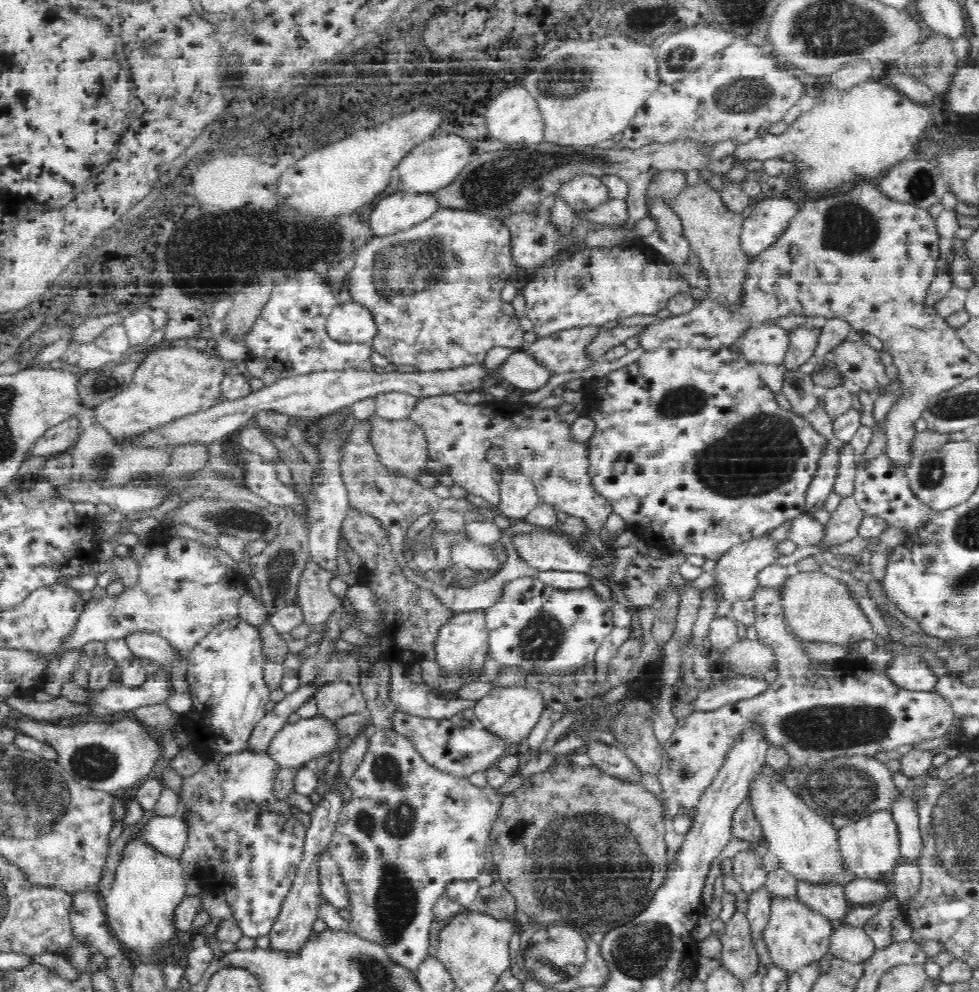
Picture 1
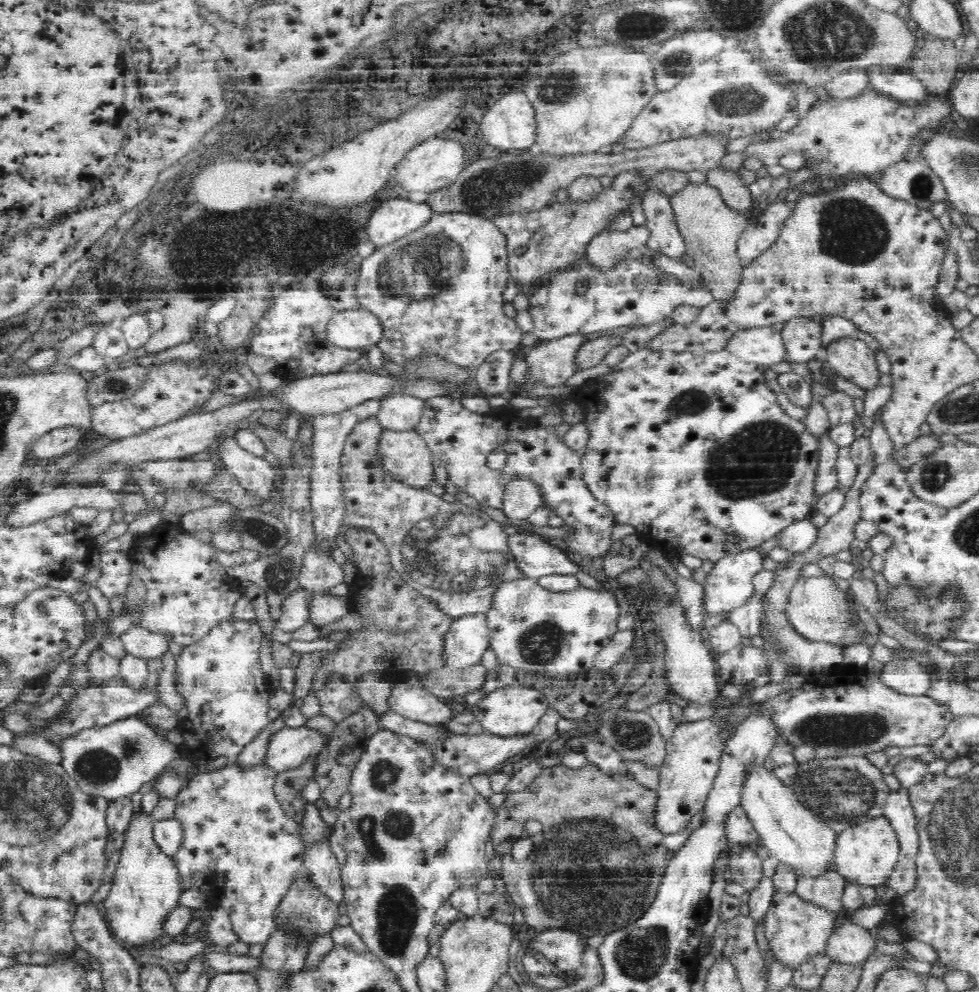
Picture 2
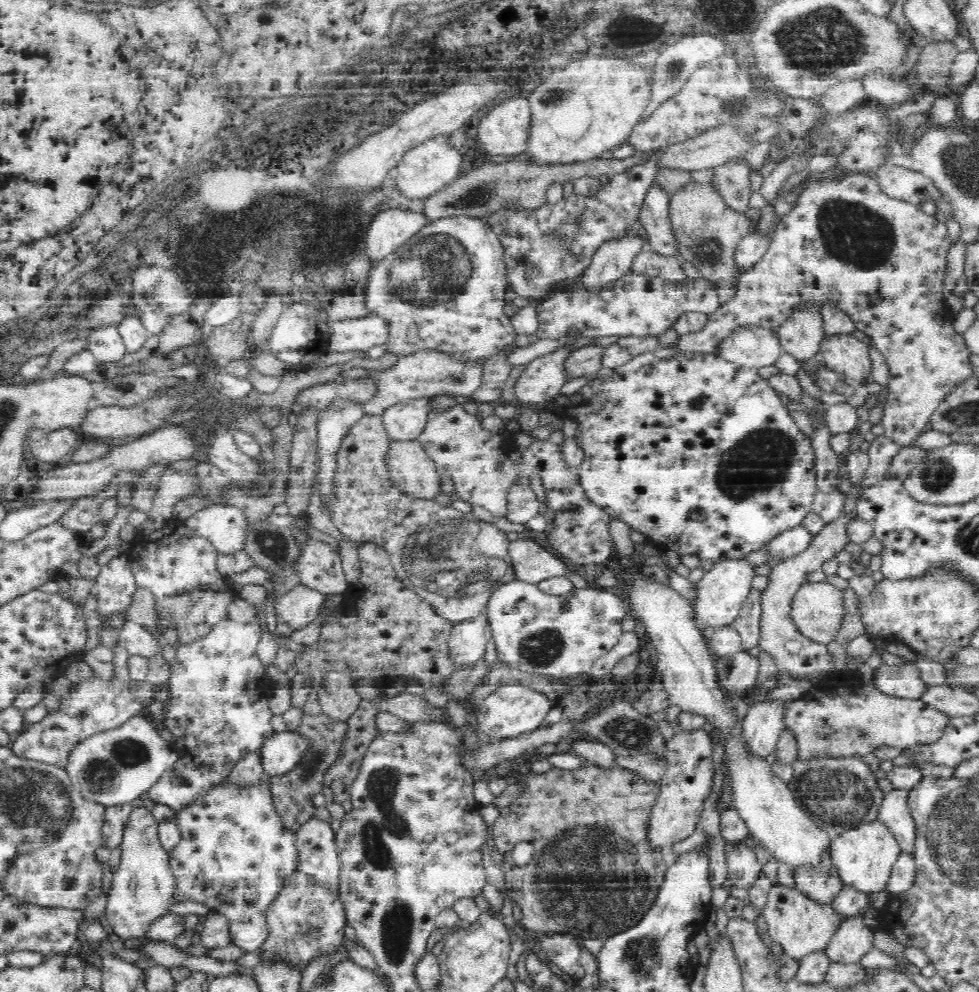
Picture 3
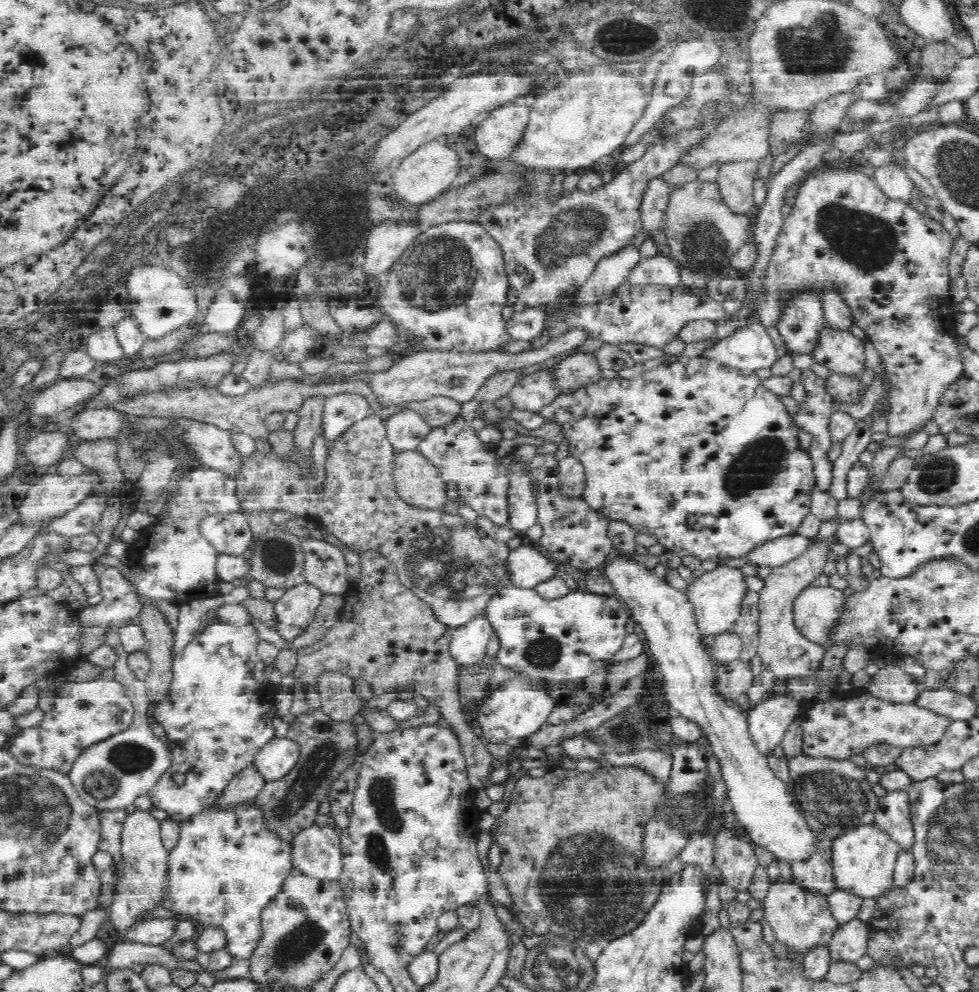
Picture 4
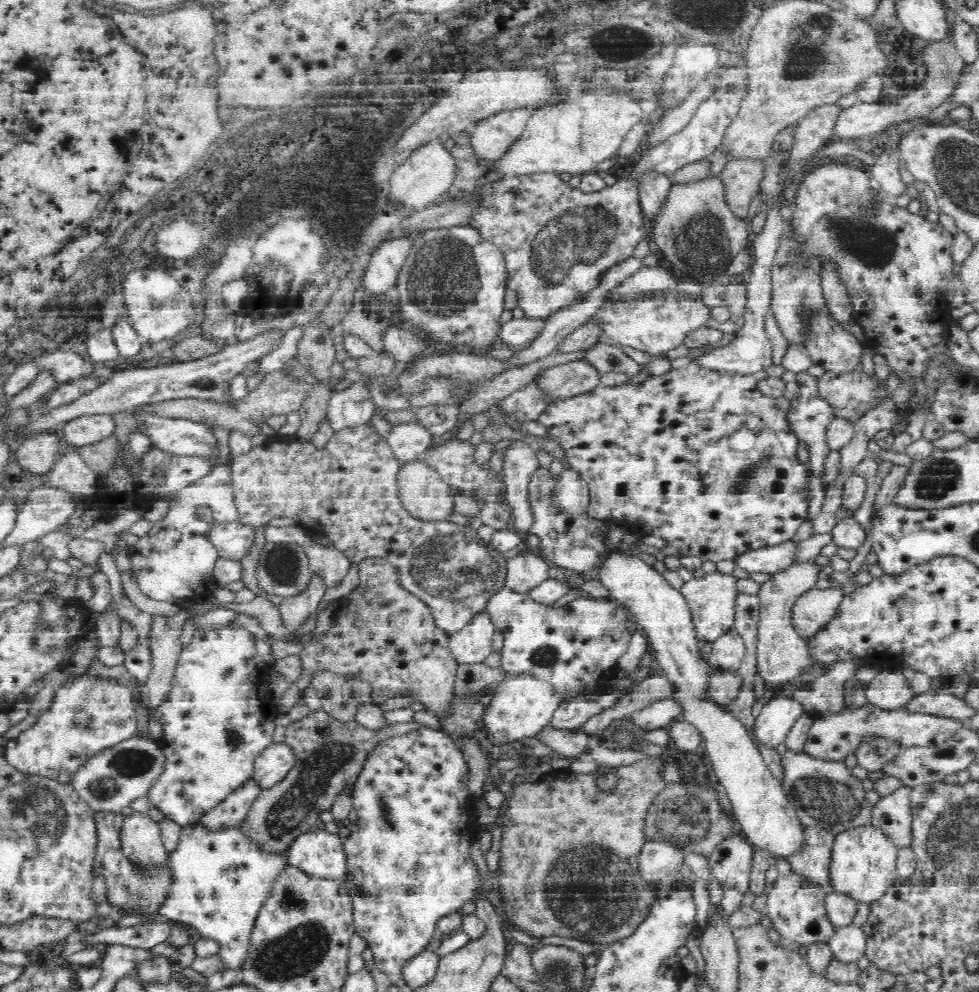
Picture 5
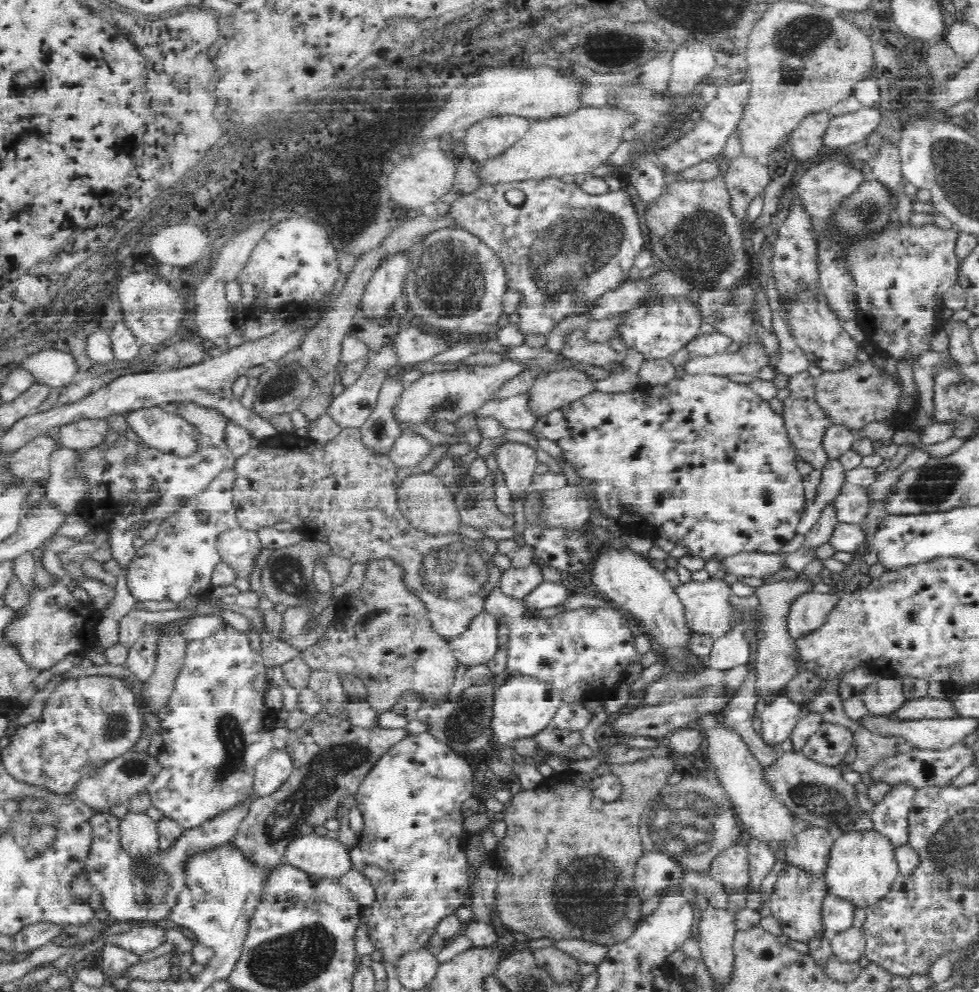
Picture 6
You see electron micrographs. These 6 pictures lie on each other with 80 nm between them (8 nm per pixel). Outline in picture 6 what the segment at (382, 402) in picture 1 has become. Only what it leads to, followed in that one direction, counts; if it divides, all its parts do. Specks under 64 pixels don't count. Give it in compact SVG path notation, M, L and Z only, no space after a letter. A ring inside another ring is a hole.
M403 433L392 448L389 459L396 470L414 468L430 454L430 450L432 446L424 437L420 435L412 437L408 433Z

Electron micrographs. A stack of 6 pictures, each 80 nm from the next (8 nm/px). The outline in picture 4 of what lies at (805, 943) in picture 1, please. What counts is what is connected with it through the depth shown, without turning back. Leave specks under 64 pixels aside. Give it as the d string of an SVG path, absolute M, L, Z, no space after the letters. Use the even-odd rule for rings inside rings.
M794 877L771 883L765 900L760 904L775 938L788 946L790 952L804 952L812 946L826 945L839 927L830 913L826 896L802 886Z

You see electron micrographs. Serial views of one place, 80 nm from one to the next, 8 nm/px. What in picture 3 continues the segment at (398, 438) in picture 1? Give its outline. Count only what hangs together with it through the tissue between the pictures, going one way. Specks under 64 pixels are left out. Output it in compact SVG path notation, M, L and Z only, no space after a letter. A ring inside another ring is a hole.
M391 441L387 468L390 483L416 501L435 501L442 494L442 473L426 455L419 441Z

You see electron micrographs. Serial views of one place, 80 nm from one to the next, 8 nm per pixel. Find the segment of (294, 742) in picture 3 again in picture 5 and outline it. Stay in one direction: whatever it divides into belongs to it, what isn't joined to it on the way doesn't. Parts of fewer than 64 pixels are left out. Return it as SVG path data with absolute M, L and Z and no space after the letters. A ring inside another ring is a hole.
M276 743L264 750L255 760L255 773L252 778L260 792L270 790L288 776L294 766L294 753L288 745Z

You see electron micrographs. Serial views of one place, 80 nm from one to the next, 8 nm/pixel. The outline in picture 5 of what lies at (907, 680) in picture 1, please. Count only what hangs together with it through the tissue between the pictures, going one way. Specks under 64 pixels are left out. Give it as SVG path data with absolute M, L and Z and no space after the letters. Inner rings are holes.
M900 670L879 671L864 690L870 707L887 712L902 709L916 695Z

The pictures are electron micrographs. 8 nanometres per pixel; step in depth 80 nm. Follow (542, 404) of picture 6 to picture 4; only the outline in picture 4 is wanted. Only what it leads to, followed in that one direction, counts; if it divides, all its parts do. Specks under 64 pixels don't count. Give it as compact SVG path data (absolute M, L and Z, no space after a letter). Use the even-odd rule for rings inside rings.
M576 352L550 368L548 377L556 383L561 394L574 394L580 388L596 384L602 379L600 367L592 353Z

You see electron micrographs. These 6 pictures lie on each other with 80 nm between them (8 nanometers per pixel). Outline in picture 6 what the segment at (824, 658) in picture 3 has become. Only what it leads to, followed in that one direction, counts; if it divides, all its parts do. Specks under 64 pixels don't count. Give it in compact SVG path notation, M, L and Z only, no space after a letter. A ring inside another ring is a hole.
M801 573L794 580L769 582L755 589L755 596L758 598L759 604L764 607L764 613L766 613L766 624L764 624L764 642L760 644L758 651L752 653L752 659L756 664L754 676L754 689L756 689L756 692L754 692L754 696L758 696L758 700L764 700L765 704L770 702L768 697L772 695L779 696L793 676L799 673L797 662L793 658L795 643L788 635L785 619L792 602L800 594L805 594L812 590L813 583L809 579L808 576Z

